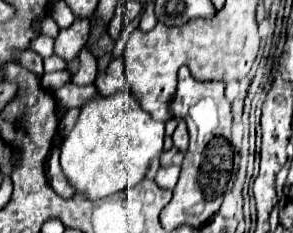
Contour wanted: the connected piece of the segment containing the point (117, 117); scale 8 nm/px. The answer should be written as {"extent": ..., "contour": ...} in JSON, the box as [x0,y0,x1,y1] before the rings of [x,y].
{"extent":[61,90,163,200],"contour":[[[129,90],[115,92],[113,96],[95,96],[89,102],[85,102],[79,110],[81,112],[75,126],[69,134],[65,134],[61,142],[61,168],[75,192],[83,192],[89,200],[99,200],[141,182],[145,178],[149,162],[153,158],[159,158],[159,154],[163,152],[163,122],[153,120],[151,114],[139,106],[139,102]]]}

